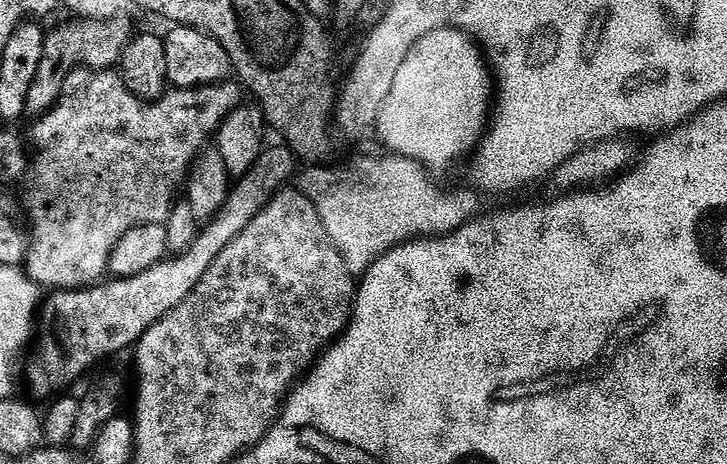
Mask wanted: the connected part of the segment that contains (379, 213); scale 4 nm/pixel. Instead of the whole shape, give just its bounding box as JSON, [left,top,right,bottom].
[298,155,482,278]

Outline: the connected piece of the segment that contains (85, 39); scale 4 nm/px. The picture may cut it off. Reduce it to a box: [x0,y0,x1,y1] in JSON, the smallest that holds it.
[26,14,134,118]

